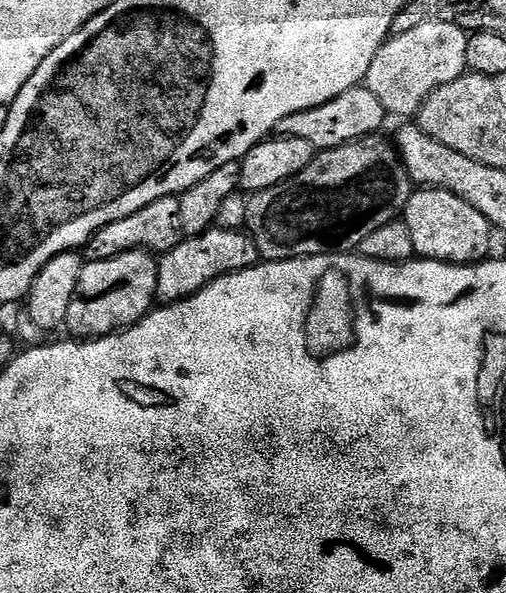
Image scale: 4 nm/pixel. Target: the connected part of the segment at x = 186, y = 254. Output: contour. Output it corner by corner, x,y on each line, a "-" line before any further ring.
212,227
199,236
183,238
172,250
161,253
156,278
157,299
163,305
187,300
222,276
255,268
259,263
258,247
249,232

